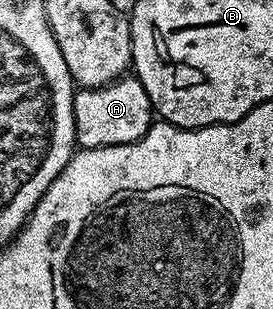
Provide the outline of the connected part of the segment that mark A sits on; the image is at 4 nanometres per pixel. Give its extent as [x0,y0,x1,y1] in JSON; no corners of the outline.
[73,74,154,148]

